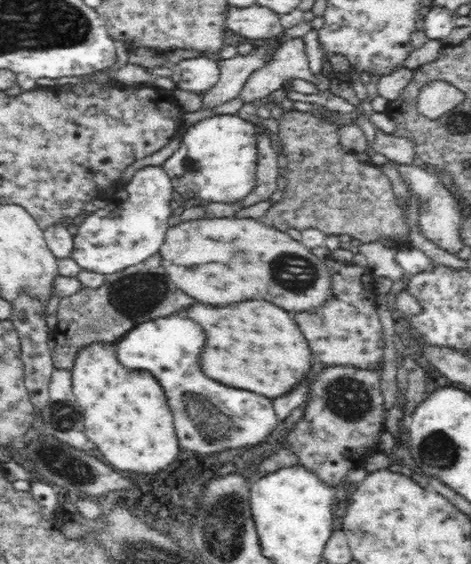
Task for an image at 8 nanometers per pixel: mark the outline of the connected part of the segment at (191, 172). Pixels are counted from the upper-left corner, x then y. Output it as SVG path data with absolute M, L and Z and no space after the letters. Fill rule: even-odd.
M214 114L191 125L179 143L178 150L162 167L172 180L172 187L186 199L212 200L212 202L238 202L256 186L256 125L235 114Z

